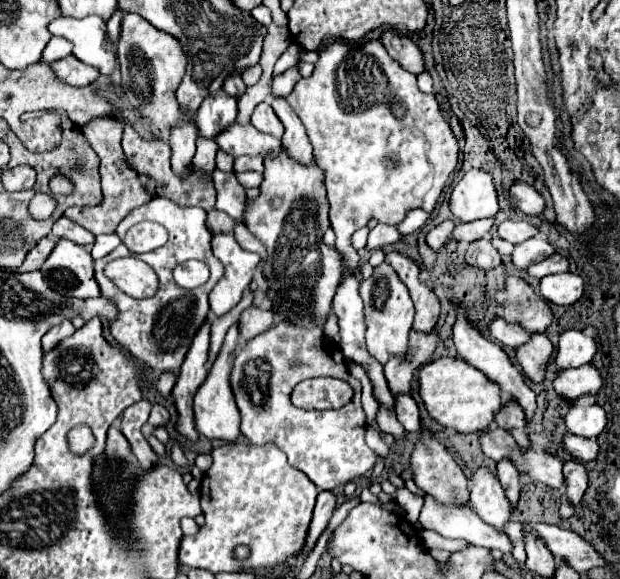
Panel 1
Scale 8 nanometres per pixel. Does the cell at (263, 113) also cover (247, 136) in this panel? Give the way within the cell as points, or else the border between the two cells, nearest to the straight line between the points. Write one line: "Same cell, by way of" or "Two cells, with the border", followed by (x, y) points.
Two cells, with the border (250, 124), (253, 125), (255, 129), (261, 131), (261, 133), (268, 133), (269, 135), (272, 135), (273, 137), (282, 140)

